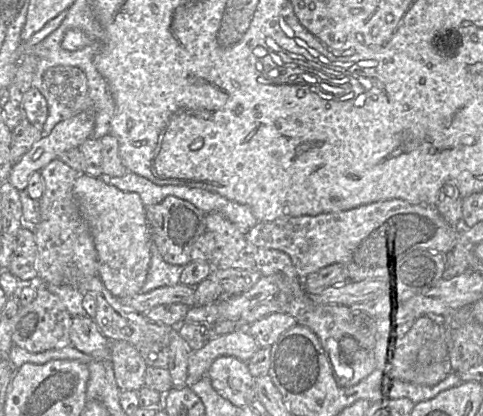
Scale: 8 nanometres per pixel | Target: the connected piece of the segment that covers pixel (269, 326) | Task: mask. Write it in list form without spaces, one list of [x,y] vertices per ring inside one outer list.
[[[272,313],[255,321],[246,329],[260,347],[268,348],[277,341],[283,332],[296,324],[295,318],[286,313]]]

